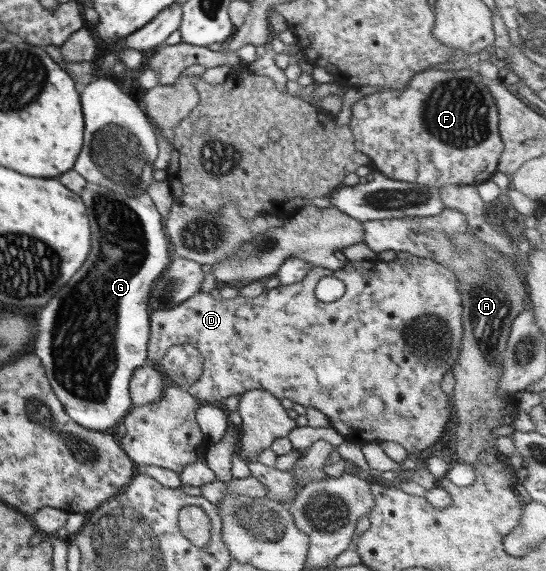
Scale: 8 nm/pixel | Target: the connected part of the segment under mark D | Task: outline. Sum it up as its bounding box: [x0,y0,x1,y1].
[148,252,463,455]

